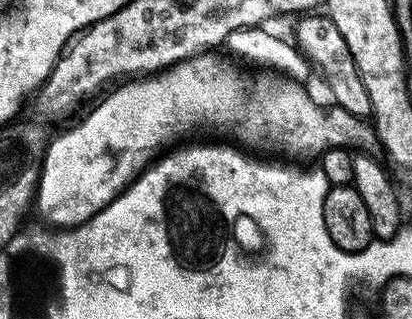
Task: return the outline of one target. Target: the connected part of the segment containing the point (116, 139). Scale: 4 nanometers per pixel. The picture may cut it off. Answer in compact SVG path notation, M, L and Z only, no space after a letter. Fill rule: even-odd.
M204 51L152 75L118 84L114 88L118 89L110 97L103 98L78 125L63 130L58 137L56 134L50 140L45 149L41 178L37 181L35 194L35 209L41 212L42 219L49 224L46 226L72 227L89 221L140 176L162 150L180 142L181 133L189 133L200 125L226 129L249 145L259 145L263 149L279 149L283 153L290 153L293 156L290 158L293 159L313 156L316 158L326 149L334 147L352 147L354 150L357 148L357 151L364 151L369 155L378 152L376 132L362 118L351 115L351 111L337 109L328 113L309 98L307 90L295 86L298 84L284 79L276 72L260 72L262 74L252 81L251 78L237 73L235 66L225 65L215 54L213 51Z

